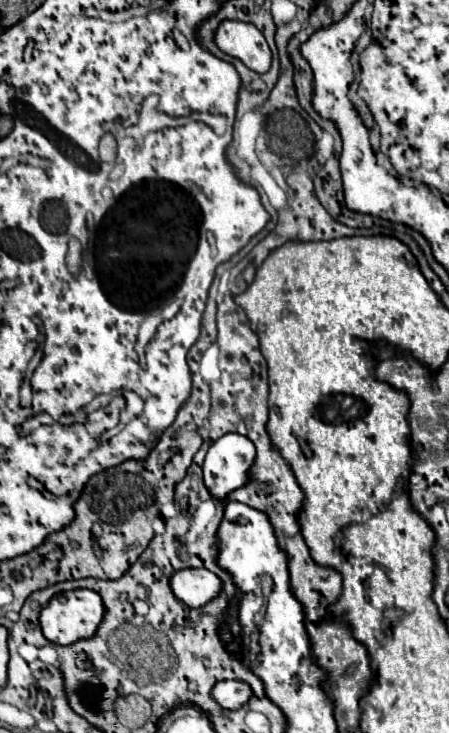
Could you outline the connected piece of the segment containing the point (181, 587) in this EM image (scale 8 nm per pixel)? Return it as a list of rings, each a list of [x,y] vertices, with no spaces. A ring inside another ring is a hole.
[[[188,568],[172,576],[172,592],[186,606],[200,608],[218,596],[222,590],[220,578],[206,568]]]

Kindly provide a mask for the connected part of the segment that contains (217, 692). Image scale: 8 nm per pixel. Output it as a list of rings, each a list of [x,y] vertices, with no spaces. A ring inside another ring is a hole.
[[[222,680],[214,686],[212,696],[222,708],[238,710],[252,698],[252,688],[242,680]]]

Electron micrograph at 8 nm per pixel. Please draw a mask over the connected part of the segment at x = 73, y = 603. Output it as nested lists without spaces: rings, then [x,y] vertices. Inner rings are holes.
[[[72,590],[72,592],[64,592],[64,594],[54,596],[44,606],[44,610],[40,614],[40,626],[42,626],[44,636],[50,642],[66,646],[66,644],[74,644],[74,642],[84,640],[84,638],[92,638],[104,620],[104,614],[106,614],[106,606],[104,606],[104,600],[98,592],[94,592],[94,590]]]

